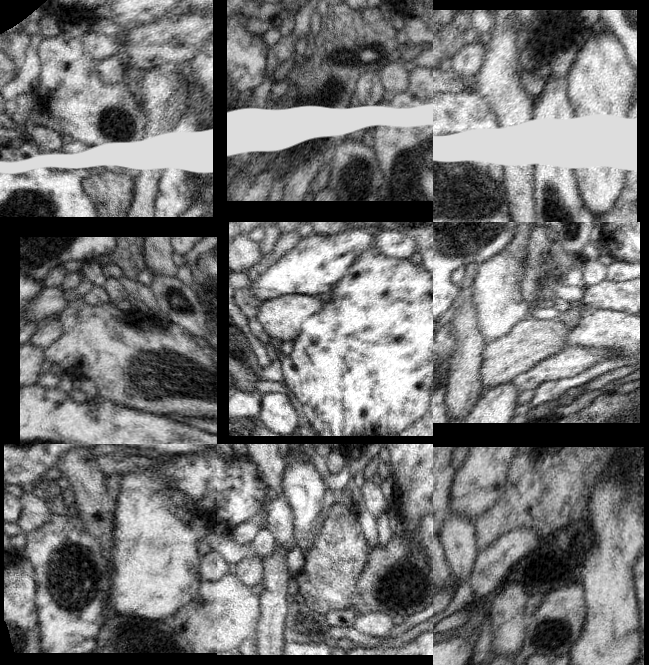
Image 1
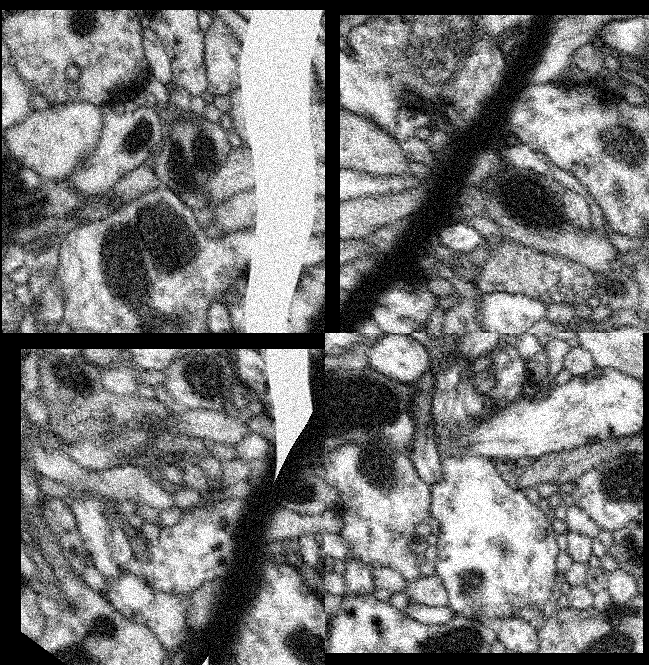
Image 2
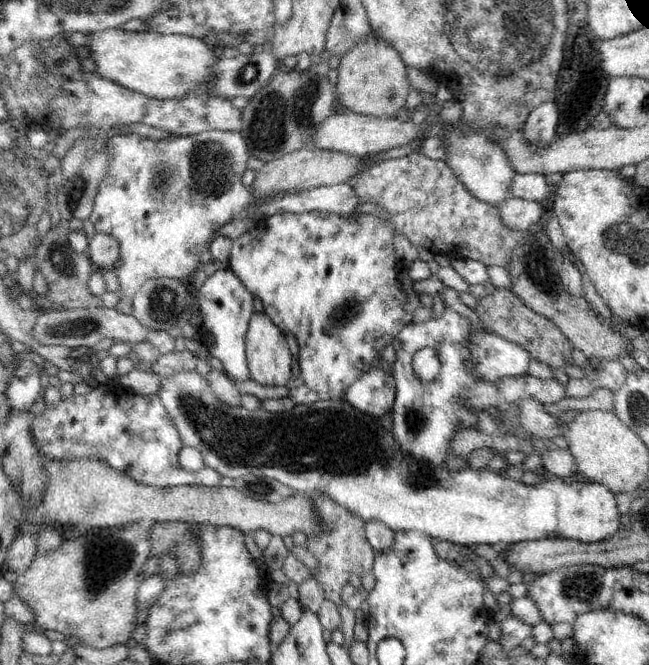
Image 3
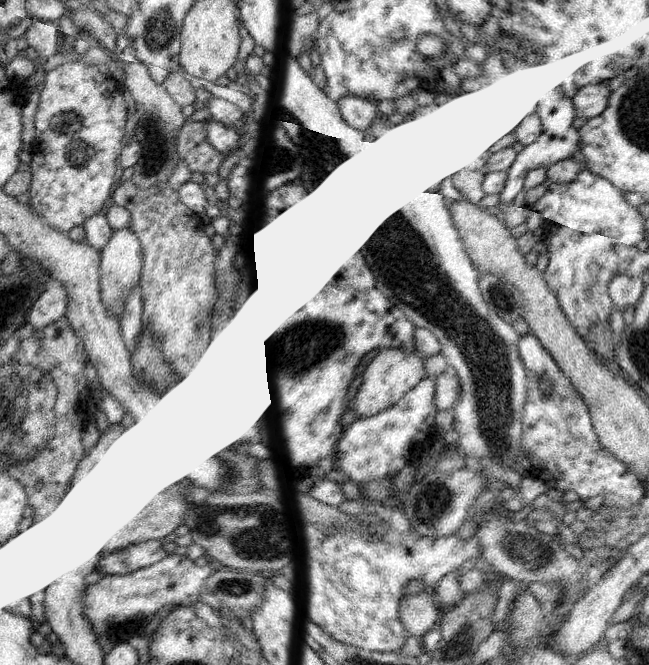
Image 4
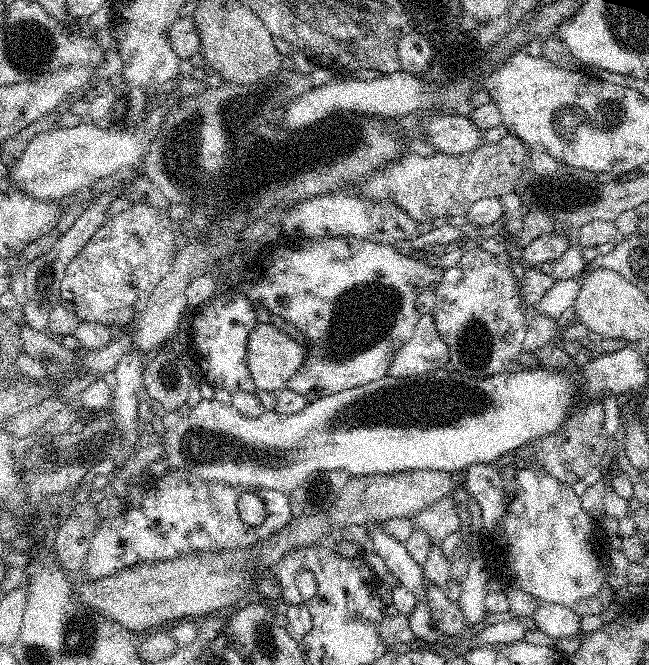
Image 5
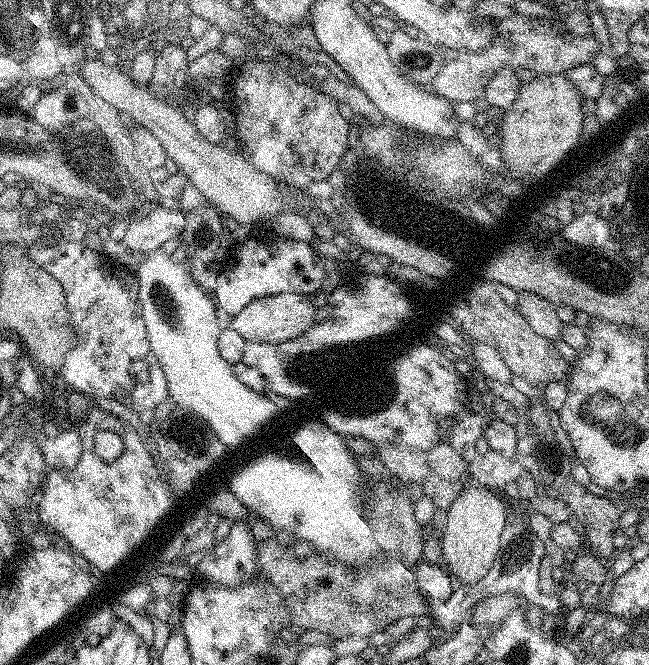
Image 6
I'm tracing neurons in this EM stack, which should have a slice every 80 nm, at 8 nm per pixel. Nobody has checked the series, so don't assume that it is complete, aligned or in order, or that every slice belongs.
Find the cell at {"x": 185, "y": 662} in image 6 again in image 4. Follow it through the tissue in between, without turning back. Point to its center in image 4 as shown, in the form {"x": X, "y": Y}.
{"x": 468, "y": 2}

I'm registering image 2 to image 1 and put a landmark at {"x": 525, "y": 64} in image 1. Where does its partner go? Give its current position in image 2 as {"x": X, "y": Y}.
{"x": 31, "y": 225}

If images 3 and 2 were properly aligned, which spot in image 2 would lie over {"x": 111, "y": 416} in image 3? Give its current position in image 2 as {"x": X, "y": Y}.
{"x": 203, "y": 530}

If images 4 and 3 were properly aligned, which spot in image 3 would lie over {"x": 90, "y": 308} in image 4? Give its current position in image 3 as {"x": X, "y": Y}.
{"x": 503, "y": 141}

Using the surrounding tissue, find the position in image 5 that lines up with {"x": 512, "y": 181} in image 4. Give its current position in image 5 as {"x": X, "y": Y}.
{"x": 406, "y": 579}

